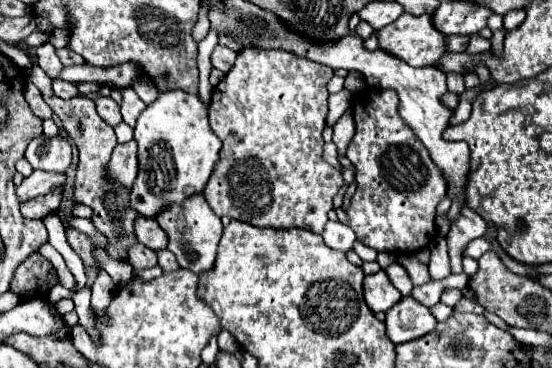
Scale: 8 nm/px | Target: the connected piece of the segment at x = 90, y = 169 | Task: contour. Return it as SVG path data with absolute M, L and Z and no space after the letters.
M33 65L29 75L30 80L39 88L43 99L51 110L61 118L63 128L67 134L73 138L75 146L79 148L79 166L77 166L77 178L75 178L75 204L87 204L93 208L93 224L97 226L99 232L103 232L109 238L107 252L117 258L117 260L127 260L127 248L129 242L137 242L133 234L133 222L137 218L137 212L129 206L129 190L121 190L121 186L109 186L105 182L105 162L109 162L109 154L117 146L117 138L113 128L97 114L95 102L89 100L87 96L75 96L71 100L61 100L57 98L52 90L52 79L45 73L39 65Z

